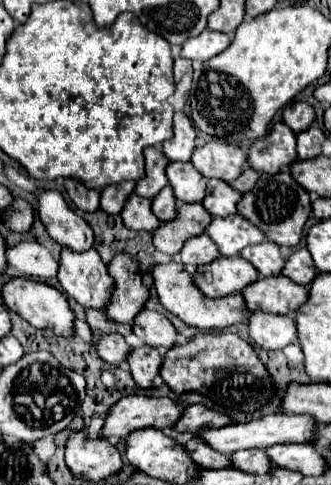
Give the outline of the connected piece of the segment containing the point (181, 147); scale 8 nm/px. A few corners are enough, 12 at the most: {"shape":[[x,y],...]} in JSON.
{"shape":[[174,111],[174,137],[162,143],[170,161],[190,161],[196,131]]}

